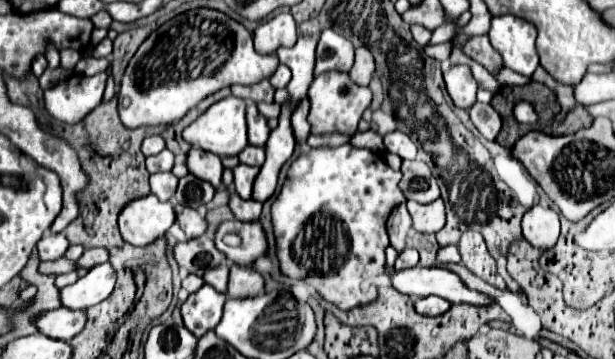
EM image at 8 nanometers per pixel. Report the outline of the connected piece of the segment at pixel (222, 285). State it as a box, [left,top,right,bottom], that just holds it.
[204,265,228,293]

